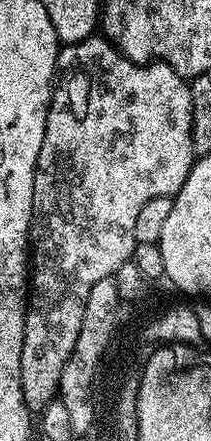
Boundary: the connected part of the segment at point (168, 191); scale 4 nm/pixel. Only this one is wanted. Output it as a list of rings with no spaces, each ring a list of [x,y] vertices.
[[[104,36],[84,38],[81,42],[70,42],[60,47],[57,56],[57,73],[53,82],[53,97],[49,100],[49,111],[45,117],[43,144],[37,153],[37,172],[33,175],[33,221],[31,223],[31,289],[27,294],[25,307],[25,331],[23,348],[19,360],[19,376],[23,388],[25,406],[31,412],[40,412],[58,397],[61,377],[67,360],[73,354],[83,328],[83,316],[87,296],[99,280],[111,278],[125,262],[130,261],[135,240],[135,216],[143,209],[147,200],[159,196],[175,196],[183,188],[187,176],[193,170],[195,151],[193,148],[193,91],[186,79],[179,77],[166,62],[142,64],[125,58]]]

